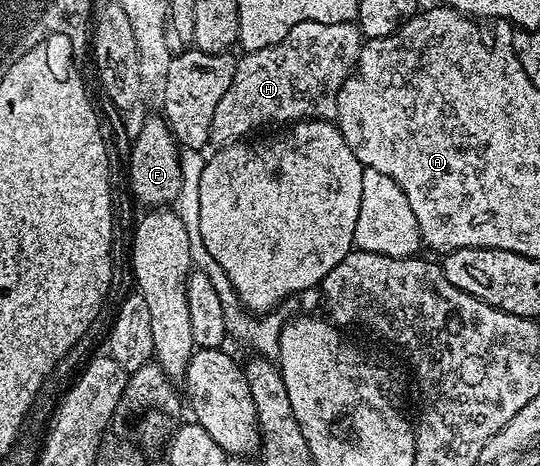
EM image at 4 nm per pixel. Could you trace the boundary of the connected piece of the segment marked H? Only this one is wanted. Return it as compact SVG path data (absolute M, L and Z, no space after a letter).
M304 22L296 24L278 43L243 53L242 59L237 59L228 92L216 104L211 143L229 144L245 139L253 130L273 122L293 124L312 118L337 119L338 93L358 65L363 41L362 31L354 22Z

